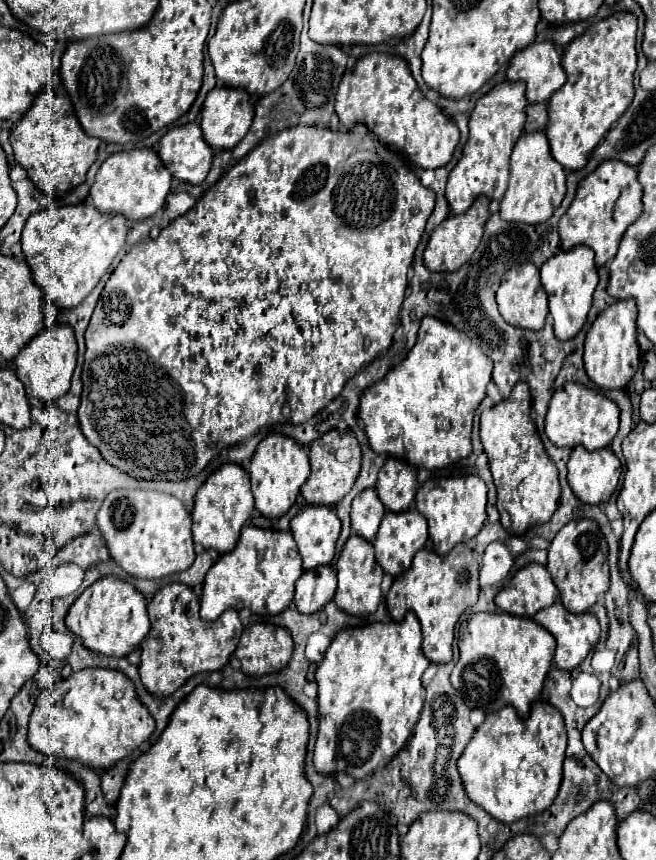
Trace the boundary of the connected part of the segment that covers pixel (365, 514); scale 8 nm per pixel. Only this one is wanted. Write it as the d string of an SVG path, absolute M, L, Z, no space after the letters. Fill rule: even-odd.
M367 489L353 499L351 505L351 529L367 541L373 541L379 523L385 515L385 507L375 489Z

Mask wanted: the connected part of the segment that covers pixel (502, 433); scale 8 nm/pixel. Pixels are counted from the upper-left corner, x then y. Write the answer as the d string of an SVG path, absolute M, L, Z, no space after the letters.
M517 383L507 399L481 413L481 443L489 457L489 469L497 487L497 509L505 531L523 535L531 527L551 519L561 493L559 475L537 437L531 419L531 395L527 383Z

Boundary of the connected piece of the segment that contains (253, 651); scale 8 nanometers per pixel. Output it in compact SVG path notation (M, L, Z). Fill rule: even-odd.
M253 625L243 631L235 649L245 675L261 677L281 671L293 655L291 633L277 625Z

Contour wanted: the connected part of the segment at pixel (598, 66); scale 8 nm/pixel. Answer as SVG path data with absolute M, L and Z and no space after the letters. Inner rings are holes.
M611 15L575 37L563 55L567 83L549 99L545 135L551 145L551 155L569 171L585 167L591 151L599 145L609 127L625 113L633 99L633 75L637 67L635 33L635 15Z

